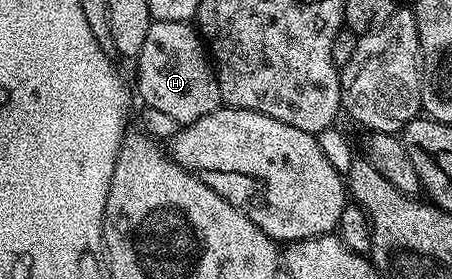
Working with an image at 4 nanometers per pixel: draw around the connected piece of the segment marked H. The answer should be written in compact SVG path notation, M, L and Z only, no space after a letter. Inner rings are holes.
M152 21L137 64L139 93L144 101L142 104L169 115L169 119L173 119L179 126L193 123L220 108L219 79L209 50L194 24L185 21Z

